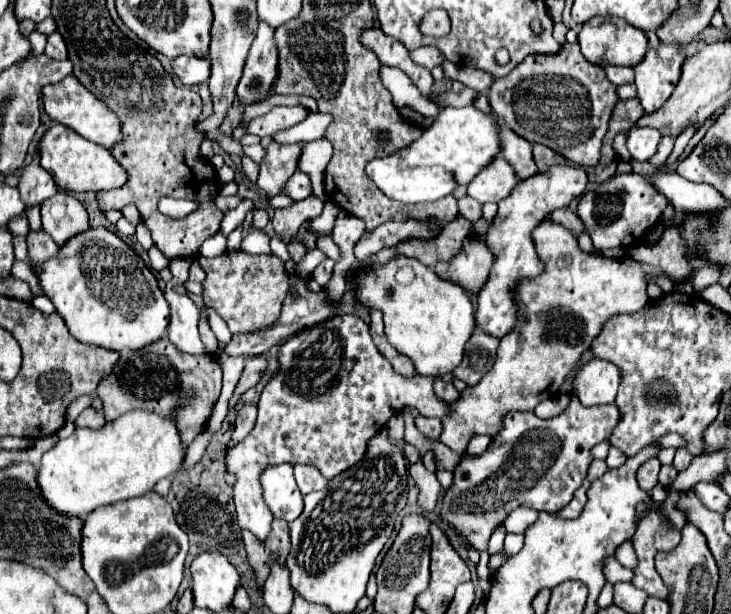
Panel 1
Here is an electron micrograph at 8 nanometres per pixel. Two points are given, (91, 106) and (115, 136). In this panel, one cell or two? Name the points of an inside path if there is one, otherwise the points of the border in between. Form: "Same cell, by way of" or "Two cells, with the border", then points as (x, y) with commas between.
Same cell, by way of (101, 123)

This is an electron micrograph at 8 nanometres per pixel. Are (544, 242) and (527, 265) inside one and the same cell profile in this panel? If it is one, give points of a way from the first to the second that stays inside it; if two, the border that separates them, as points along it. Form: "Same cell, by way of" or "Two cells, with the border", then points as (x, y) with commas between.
Two cells, with the border (520, 319), (516, 303), (517, 288), (524, 281), (535, 279), (544, 272), (544, 264), (540, 261), (537, 254), (532, 233), (539, 224), (551, 219)

